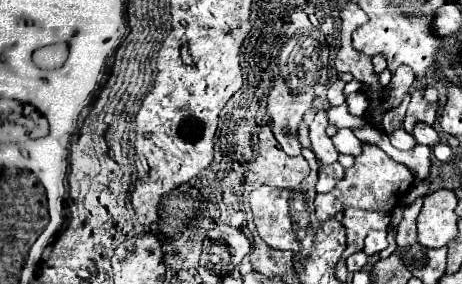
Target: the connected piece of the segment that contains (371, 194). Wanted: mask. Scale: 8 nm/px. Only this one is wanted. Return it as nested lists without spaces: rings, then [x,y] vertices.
[[[370,145],[370,153],[366,151],[366,153],[358,155],[356,163],[350,169],[346,169],[344,179],[338,181],[338,185],[330,193],[317,194],[314,200],[316,217],[320,221],[328,221],[338,211],[346,211],[348,207],[390,213],[404,199],[404,195],[408,193],[408,187],[410,187],[412,179],[414,179],[412,173],[404,165],[392,161],[376,145]]]

